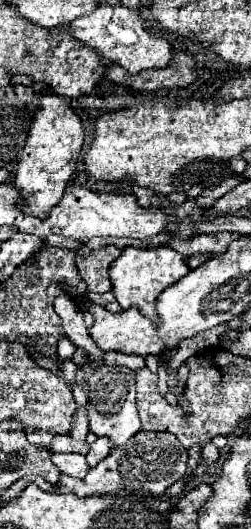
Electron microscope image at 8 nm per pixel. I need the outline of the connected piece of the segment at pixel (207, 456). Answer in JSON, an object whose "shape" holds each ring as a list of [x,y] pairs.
{"shape":[[[206,443],[206,445],[202,447],[202,457],[200,457],[198,465],[212,467],[218,459],[220,459],[220,449],[218,449],[214,443]]]}

